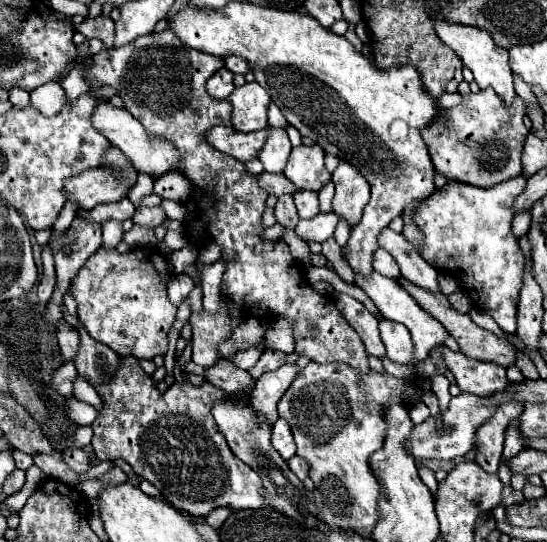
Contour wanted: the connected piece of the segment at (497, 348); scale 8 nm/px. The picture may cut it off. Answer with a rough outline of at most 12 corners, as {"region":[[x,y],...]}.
{"region":[[401,285],[455,337],[465,357],[515,363],[515,349],[457,313],[445,295]]}

